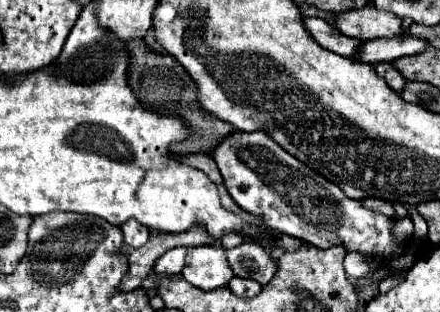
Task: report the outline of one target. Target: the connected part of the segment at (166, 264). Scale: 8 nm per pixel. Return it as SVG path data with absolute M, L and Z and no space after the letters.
M184 247L170 249L170 251L166 251L166 255L162 255L154 263L154 271L158 275L180 275L180 271L184 267L184 257L186 257L186 249Z

